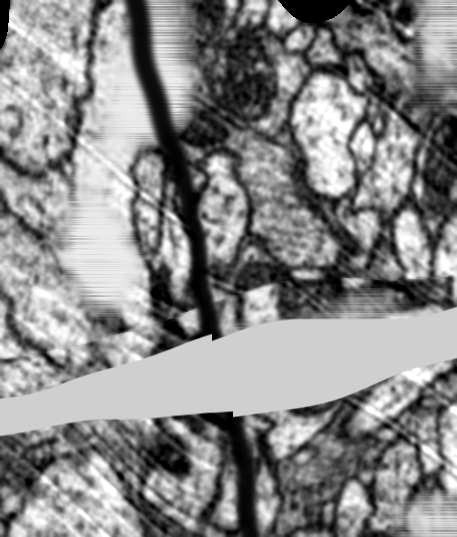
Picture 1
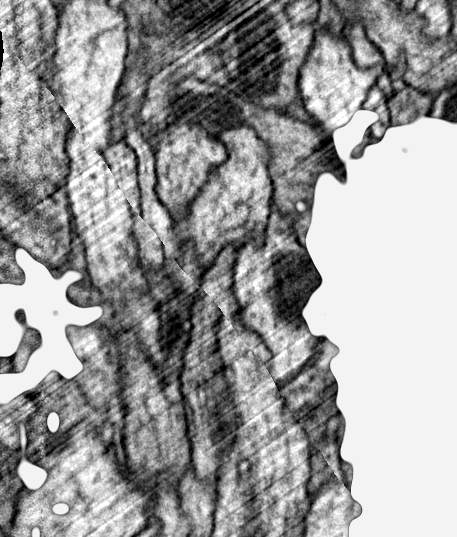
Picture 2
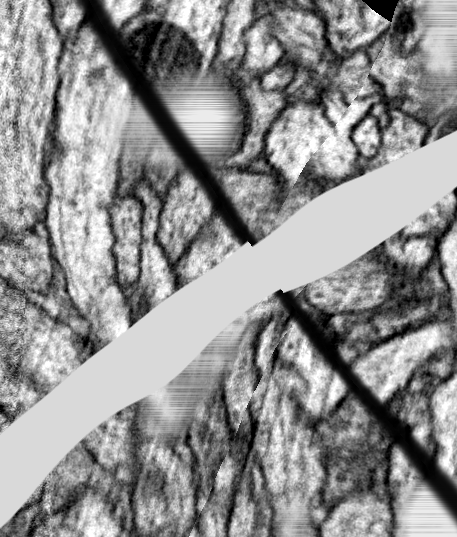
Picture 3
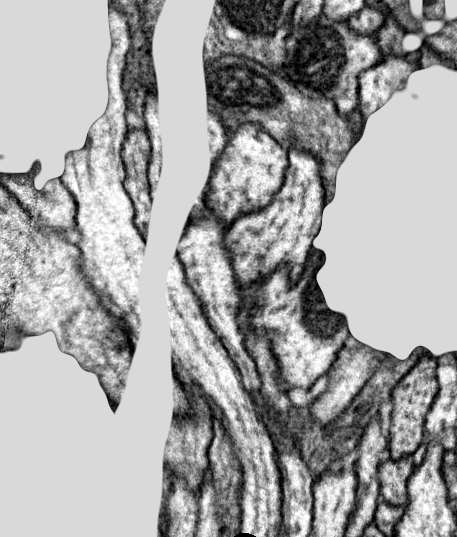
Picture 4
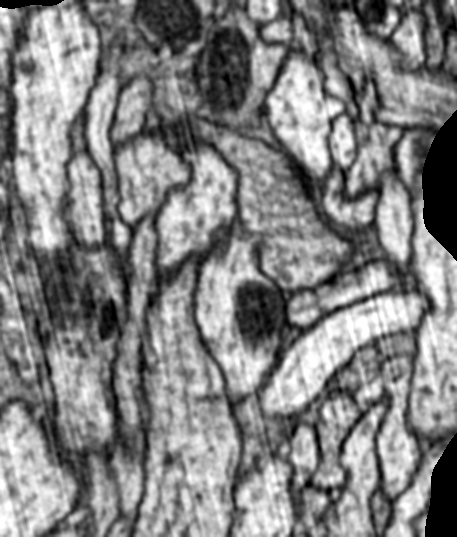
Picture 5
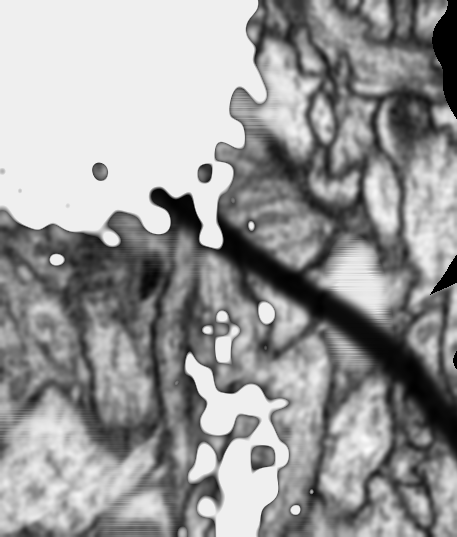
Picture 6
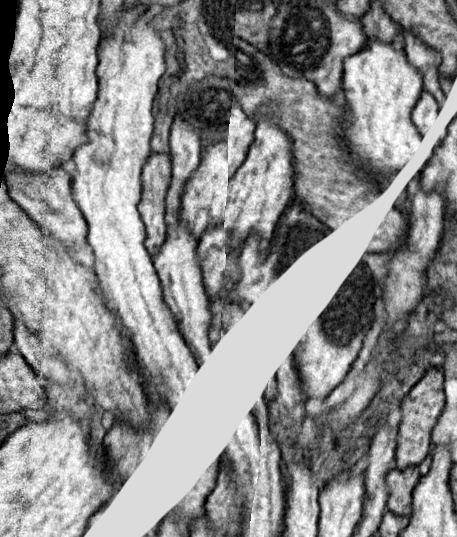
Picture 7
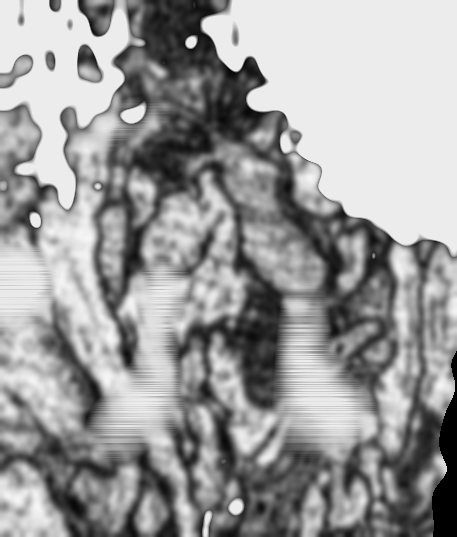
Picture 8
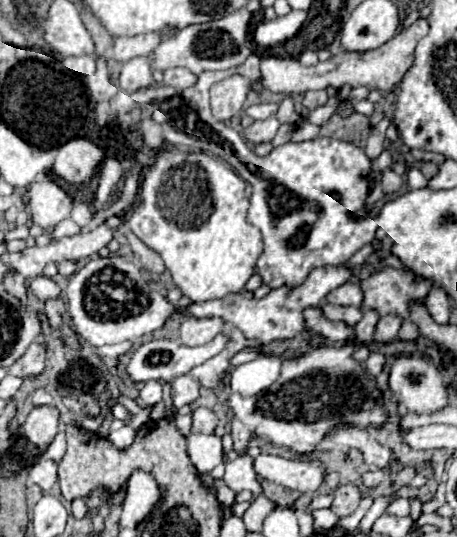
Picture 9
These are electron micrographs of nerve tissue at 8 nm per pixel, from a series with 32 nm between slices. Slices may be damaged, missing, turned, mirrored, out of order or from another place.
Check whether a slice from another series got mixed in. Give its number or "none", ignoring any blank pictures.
9

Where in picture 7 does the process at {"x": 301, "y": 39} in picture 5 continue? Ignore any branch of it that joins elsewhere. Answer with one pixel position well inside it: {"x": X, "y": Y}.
{"x": 378, "y": 26}

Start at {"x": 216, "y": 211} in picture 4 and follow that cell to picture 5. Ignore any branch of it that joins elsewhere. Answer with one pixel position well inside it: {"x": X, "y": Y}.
{"x": 147, "y": 168}

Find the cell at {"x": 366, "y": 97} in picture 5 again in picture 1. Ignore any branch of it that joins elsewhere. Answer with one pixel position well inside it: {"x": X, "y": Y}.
{"x": 387, "y": 185}

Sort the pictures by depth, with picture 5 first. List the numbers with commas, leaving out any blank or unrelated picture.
5, 6, 2, 3, 1, 8, 7, 4

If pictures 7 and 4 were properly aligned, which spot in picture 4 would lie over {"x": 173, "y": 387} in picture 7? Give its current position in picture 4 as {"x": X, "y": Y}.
{"x": 204, "y": 372}

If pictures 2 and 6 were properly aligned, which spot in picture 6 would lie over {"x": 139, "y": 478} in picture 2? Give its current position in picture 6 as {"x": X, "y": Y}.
{"x": 108, "y": 440}

